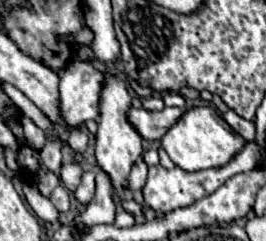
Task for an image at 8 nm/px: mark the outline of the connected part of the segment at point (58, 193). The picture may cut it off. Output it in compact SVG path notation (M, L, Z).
M58 186L58 188L52 192L50 200L52 200L52 204L56 206L58 212L68 212L68 208L70 208L70 196L68 196L68 190L66 190L66 188Z

